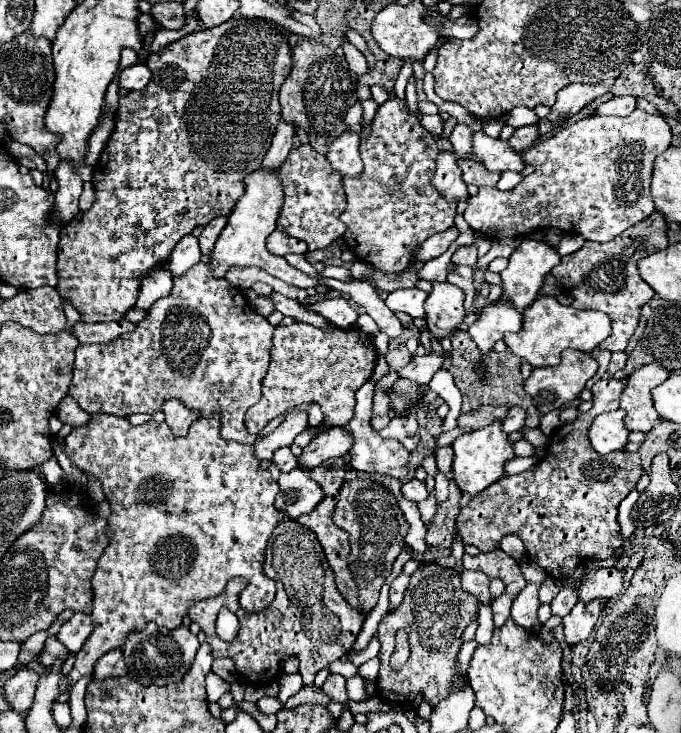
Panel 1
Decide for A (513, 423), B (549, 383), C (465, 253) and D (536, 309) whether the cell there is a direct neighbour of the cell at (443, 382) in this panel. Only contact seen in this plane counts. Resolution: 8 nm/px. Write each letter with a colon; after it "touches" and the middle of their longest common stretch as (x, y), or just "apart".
A: apart
B: apart
C: apart
D: apart

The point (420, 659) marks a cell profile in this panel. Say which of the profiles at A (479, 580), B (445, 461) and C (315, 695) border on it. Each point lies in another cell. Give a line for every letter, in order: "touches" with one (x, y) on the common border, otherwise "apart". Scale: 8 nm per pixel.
A: touches (467, 590)
B: apart
C: apart

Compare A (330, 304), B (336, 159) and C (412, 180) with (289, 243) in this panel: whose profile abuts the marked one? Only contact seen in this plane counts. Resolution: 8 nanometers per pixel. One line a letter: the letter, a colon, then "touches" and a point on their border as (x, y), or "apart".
A: apart
B: apart
C: apart

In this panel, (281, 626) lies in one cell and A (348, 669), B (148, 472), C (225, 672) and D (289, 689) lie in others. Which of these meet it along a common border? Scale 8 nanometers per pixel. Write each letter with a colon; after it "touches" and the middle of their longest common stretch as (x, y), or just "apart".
A: touches (336, 660)
B: touches (264, 574)
C: touches (232, 662)
D: touches (302, 678)

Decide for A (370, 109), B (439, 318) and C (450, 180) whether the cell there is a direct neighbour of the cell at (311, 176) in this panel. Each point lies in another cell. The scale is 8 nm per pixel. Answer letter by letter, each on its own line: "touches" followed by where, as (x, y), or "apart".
A: apart
B: apart
C: apart

